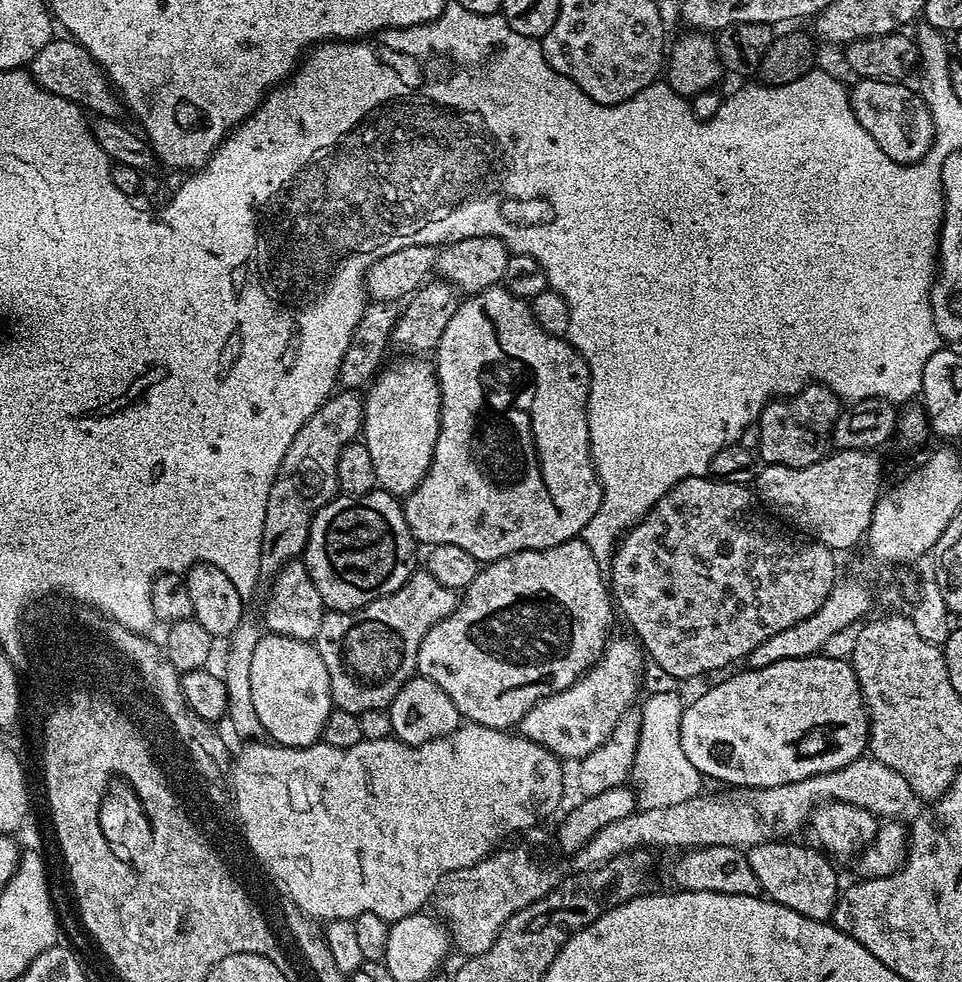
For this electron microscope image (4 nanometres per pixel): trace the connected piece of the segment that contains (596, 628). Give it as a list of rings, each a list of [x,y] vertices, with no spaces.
[[[580,538],[567,540],[558,546],[550,546],[542,550],[515,552],[501,560],[485,563],[481,567],[480,573],[474,578],[474,582],[470,582],[470,586],[463,589],[456,609],[446,618],[442,618],[442,622],[435,624],[426,634],[426,638],[422,638],[422,646],[418,646],[416,672],[425,676],[430,682],[434,682],[434,686],[442,686],[442,690],[446,690],[446,694],[450,694],[450,702],[454,702],[454,706],[458,706],[461,717],[465,721],[481,724],[487,728],[515,729],[522,717],[538,701],[550,694],[558,694],[562,690],[566,690],[604,651],[604,645],[608,643],[610,633],[613,631],[611,628],[614,601],[605,577],[604,580],[600,577],[600,571],[602,571],[600,561],[594,558],[594,554],[590,554],[590,546],[584,544],[583,539]]]

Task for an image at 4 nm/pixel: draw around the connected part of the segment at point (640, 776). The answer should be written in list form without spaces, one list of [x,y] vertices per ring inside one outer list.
[[[660,690],[641,703],[639,740],[629,781],[637,795],[639,809],[665,809],[690,801],[701,793],[704,777],[691,765],[681,742],[681,716],[685,700],[672,690]]]

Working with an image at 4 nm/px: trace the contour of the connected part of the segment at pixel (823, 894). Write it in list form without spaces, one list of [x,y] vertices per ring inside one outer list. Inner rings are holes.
[[[783,839],[767,840],[764,844],[755,844],[754,847],[747,849],[750,870],[754,870],[754,875],[758,878],[761,893],[776,904],[786,906],[806,918],[814,918],[825,922],[831,921],[838,895],[836,868],[832,865],[835,863],[819,847],[803,848],[800,844],[788,843],[792,842],[785,842]]]

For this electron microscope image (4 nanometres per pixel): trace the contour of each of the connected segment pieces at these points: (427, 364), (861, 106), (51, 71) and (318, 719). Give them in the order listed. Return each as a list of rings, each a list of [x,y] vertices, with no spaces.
[[[420,354],[399,358],[392,365],[389,363],[367,389],[362,442],[370,450],[377,485],[394,497],[403,498],[420,485],[432,465],[436,439],[440,437],[440,383],[431,359]]]
[[[857,79],[856,85],[851,85],[850,95],[852,98],[852,109],[854,118],[862,122],[862,130],[882,146],[882,154],[890,158],[895,164],[916,164],[922,157],[927,156],[932,149],[934,138],[934,126],[932,125],[932,111],[928,109],[928,103],[919,91],[911,92],[904,82],[893,82],[890,80]]]
[[[53,38],[34,54],[30,65],[30,75],[40,88],[45,88],[50,94],[58,94],[70,102],[74,102],[89,113],[97,112],[100,118],[116,118],[121,115],[122,101],[108,83],[108,76],[90,58],[90,54],[81,44],[71,38]]]
[[[261,635],[258,646],[254,646],[254,658],[250,658],[250,687],[256,714],[264,727],[263,735],[271,743],[282,748],[305,748],[321,743],[326,718],[330,718],[334,705],[330,674],[326,674],[326,662],[322,662],[315,643],[285,636]]]

